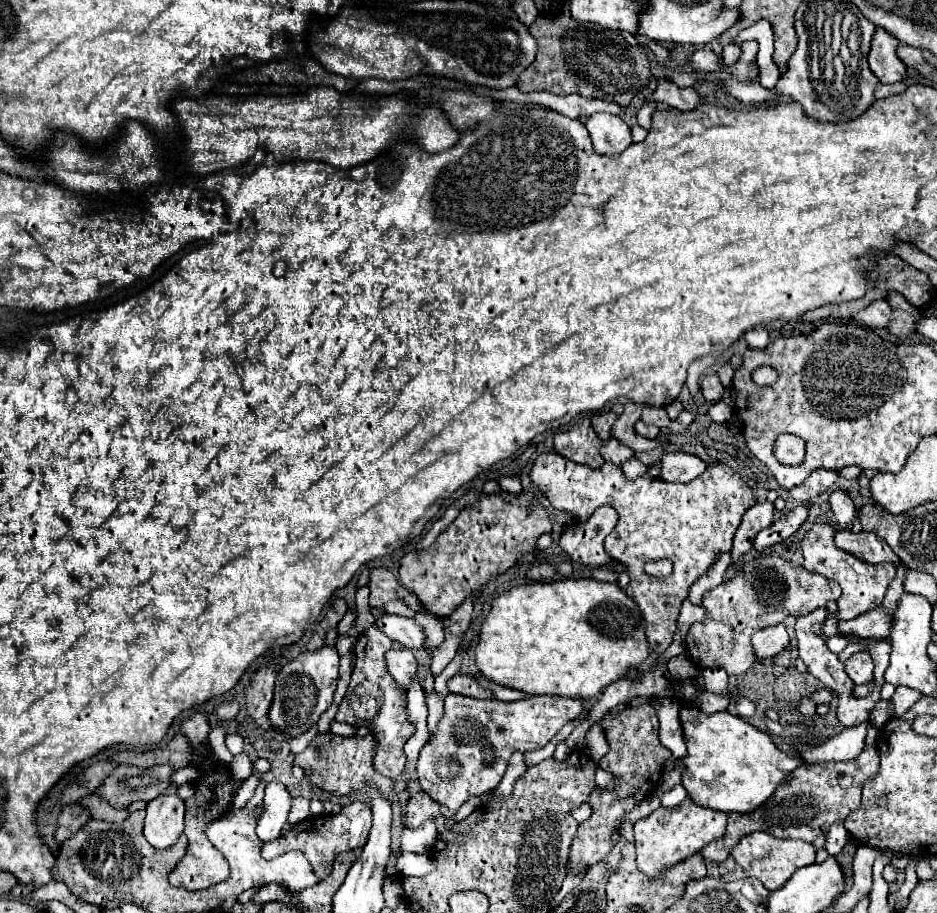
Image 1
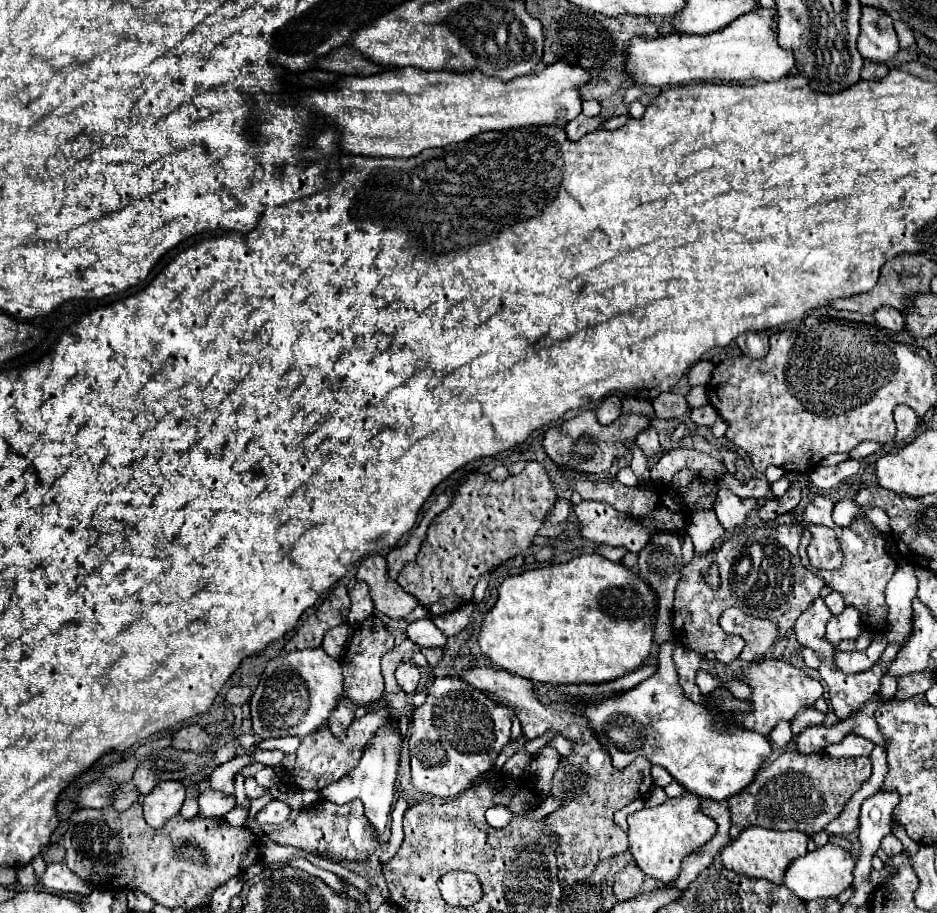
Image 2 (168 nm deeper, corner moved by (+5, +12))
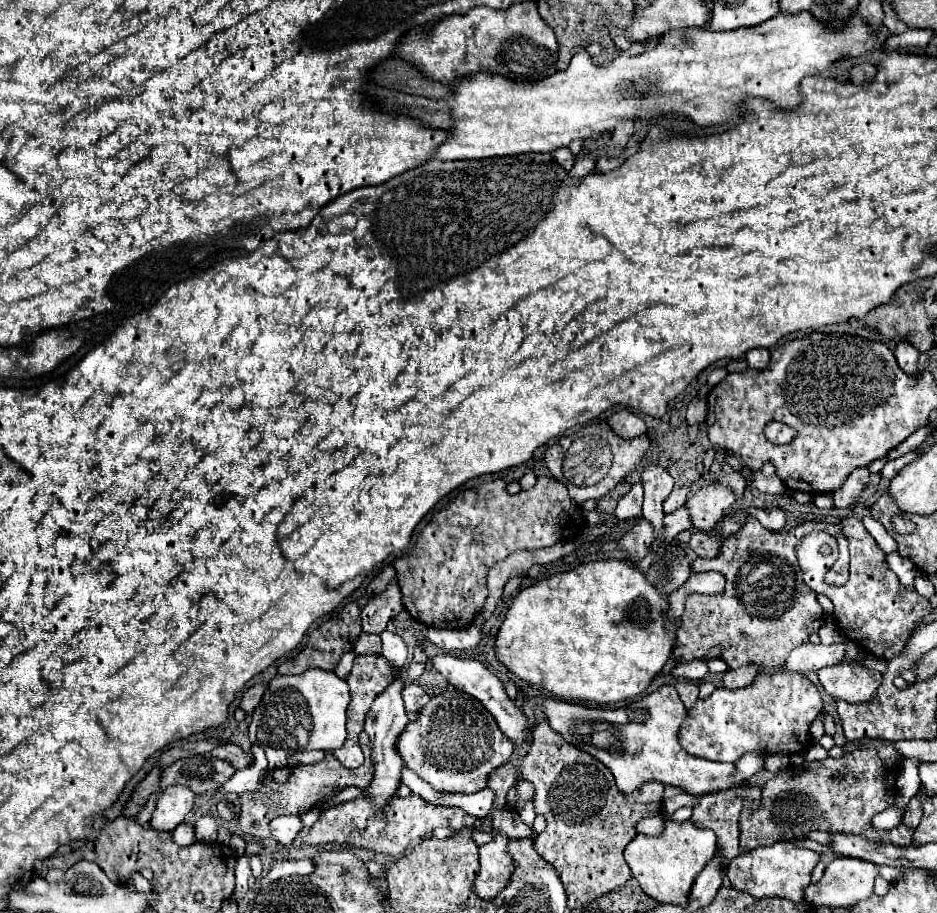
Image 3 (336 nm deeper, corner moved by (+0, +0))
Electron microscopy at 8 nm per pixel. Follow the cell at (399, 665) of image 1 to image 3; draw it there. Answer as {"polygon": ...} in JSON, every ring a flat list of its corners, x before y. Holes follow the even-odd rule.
{"polygon":[[407,684,403,688,403,702,405,702,407,712,419,712,429,702,429,696,421,686]]}

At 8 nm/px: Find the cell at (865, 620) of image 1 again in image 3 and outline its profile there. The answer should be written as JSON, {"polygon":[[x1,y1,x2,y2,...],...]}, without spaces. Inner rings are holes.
{"polygon":[[803,644,799,648,795,648,787,662,785,662,785,670,793,672,793,674,805,674,811,670,821,670,825,666,833,666,839,664,845,656,845,644,831,644,831,646,823,646,823,644]]}

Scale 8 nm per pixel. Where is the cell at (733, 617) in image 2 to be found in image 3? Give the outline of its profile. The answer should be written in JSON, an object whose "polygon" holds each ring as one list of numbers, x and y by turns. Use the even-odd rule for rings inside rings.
{"polygon":[[743,666,739,670,729,670,723,676,723,688,729,688,729,690,745,688,745,686,749,686,755,680,757,672,759,672,757,666]]}

